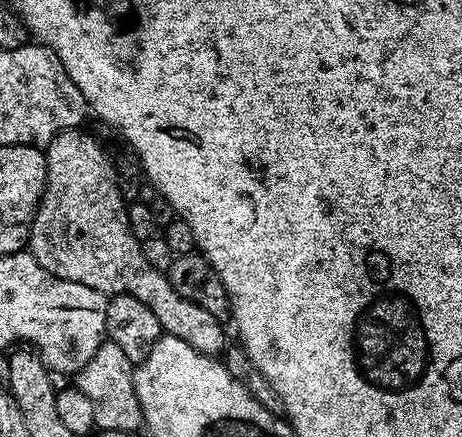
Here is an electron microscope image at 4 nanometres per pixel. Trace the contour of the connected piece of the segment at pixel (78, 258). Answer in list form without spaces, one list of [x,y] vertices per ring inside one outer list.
[[[84,129],[61,130],[51,139],[48,146],[44,147],[45,151],[45,191],[41,193],[41,203],[37,206],[37,211],[33,217],[33,223],[29,229],[29,240],[27,243],[28,253],[35,256],[35,260],[39,260],[39,264],[43,268],[47,268],[47,272],[51,272],[55,276],[59,276],[63,280],[75,280],[75,284],[87,284],[87,288],[95,288],[95,292],[103,292],[107,296],[114,294],[126,294],[127,296],[135,296],[135,300],[140,300],[143,304],[147,304],[147,308],[151,308],[151,312],[155,312],[155,320],[159,320],[162,331],[164,333],[175,336],[179,340],[183,340],[183,344],[191,344],[191,348],[195,348],[195,352],[207,355],[208,358],[217,358],[224,355],[227,349],[227,341],[225,342],[225,330],[222,319],[211,316],[211,312],[207,312],[204,308],[199,308],[199,304],[191,304],[191,300],[183,300],[183,296],[179,296],[179,292],[175,292],[175,288],[171,288],[168,273],[157,271],[148,263],[147,256],[144,254],[142,242],[135,236],[135,232],[131,232],[131,224],[127,224],[127,212],[125,207],[127,200],[121,194],[121,182],[119,181],[119,170],[111,159],[105,155],[105,150],[92,138],[89,134],[84,134]]]

